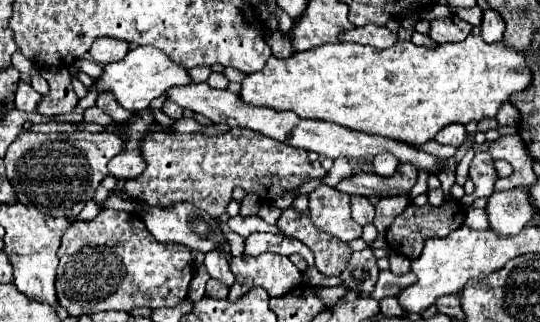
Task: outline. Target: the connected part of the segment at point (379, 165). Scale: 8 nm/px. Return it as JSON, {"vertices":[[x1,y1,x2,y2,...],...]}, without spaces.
{"vertices":[[378,154,378,158,372,160,374,172,380,174,380,176,386,176,386,178,396,172,398,164,400,164,400,162,394,158,394,154]]}

